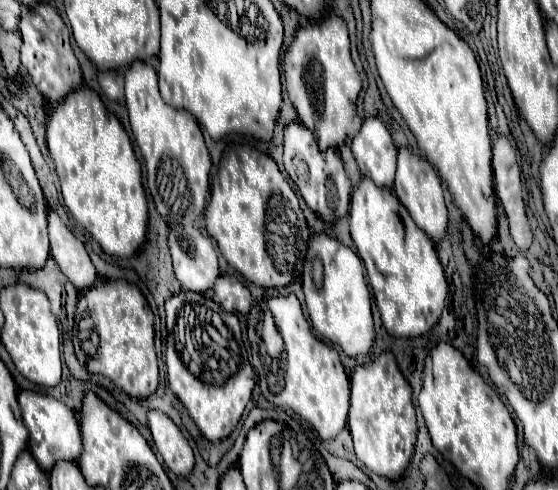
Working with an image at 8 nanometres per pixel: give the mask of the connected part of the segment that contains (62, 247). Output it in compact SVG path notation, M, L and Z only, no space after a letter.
M49 210L49 242L51 258L77 290L89 290L97 282L97 270L85 246L69 232L55 210Z

